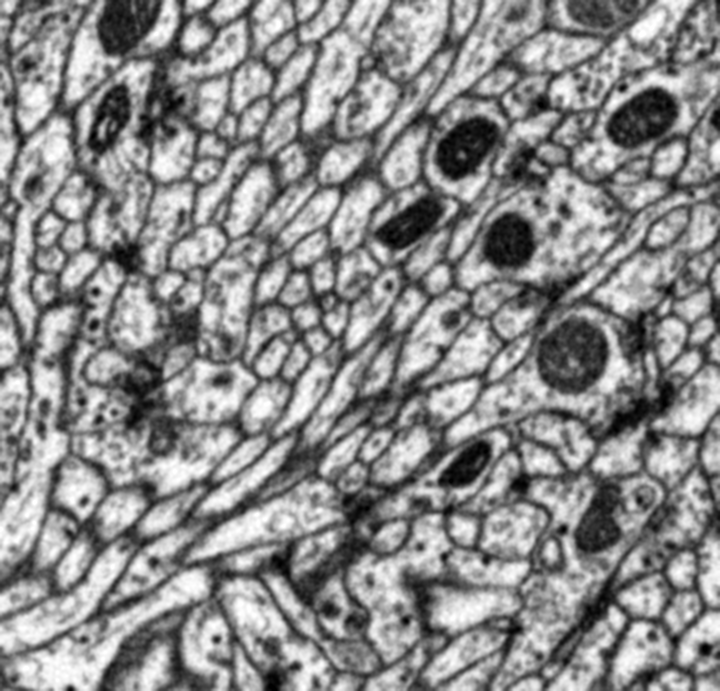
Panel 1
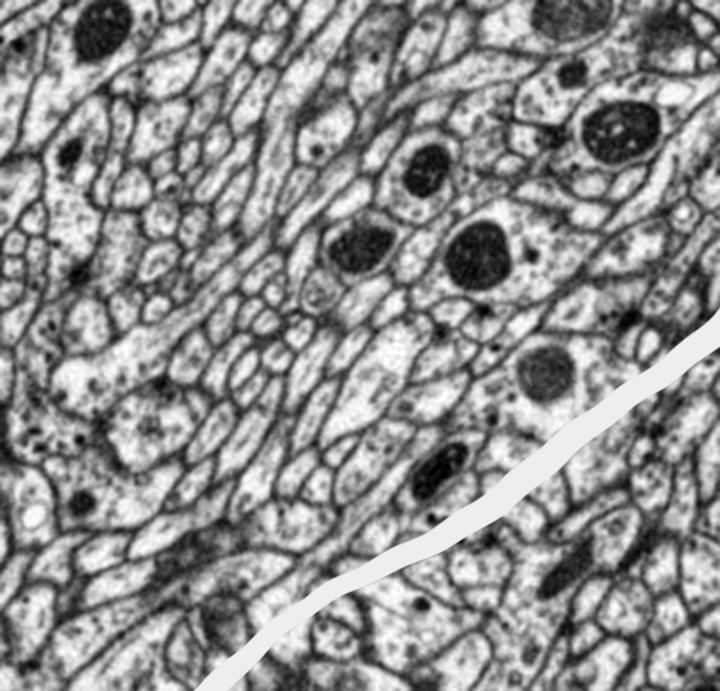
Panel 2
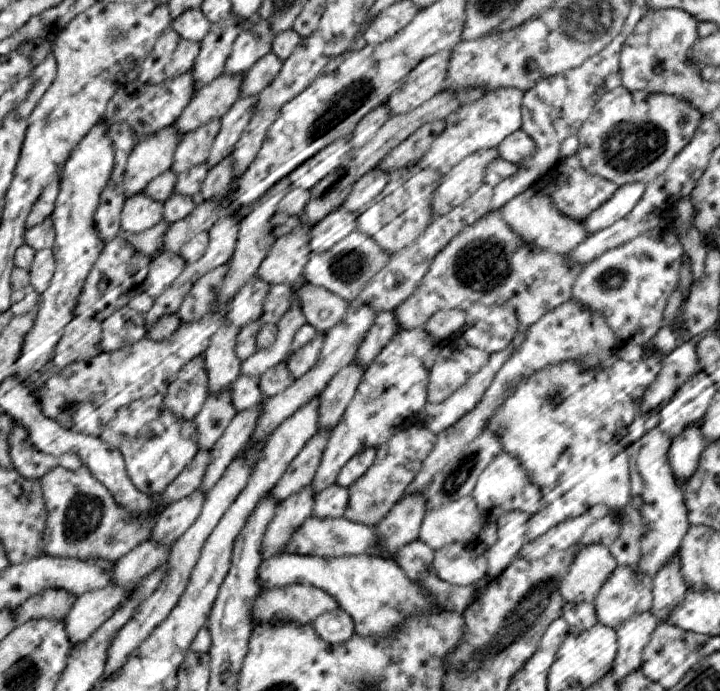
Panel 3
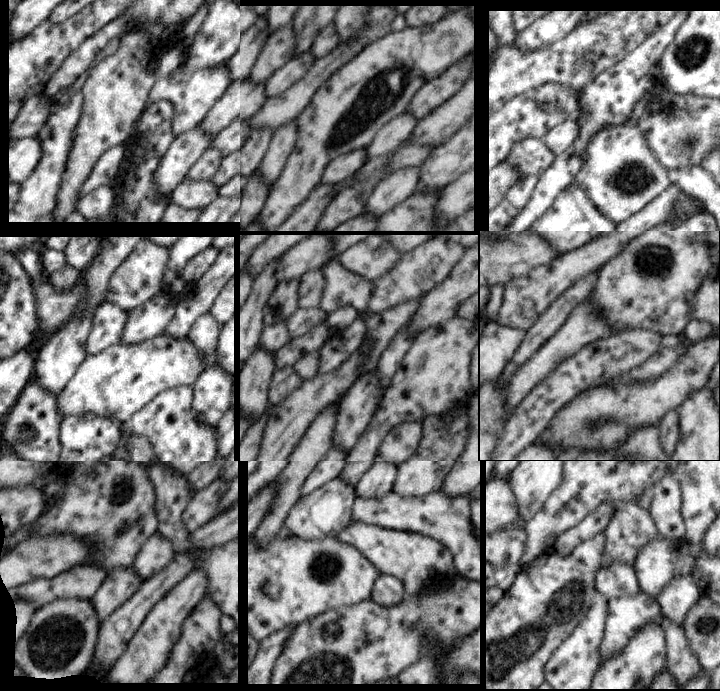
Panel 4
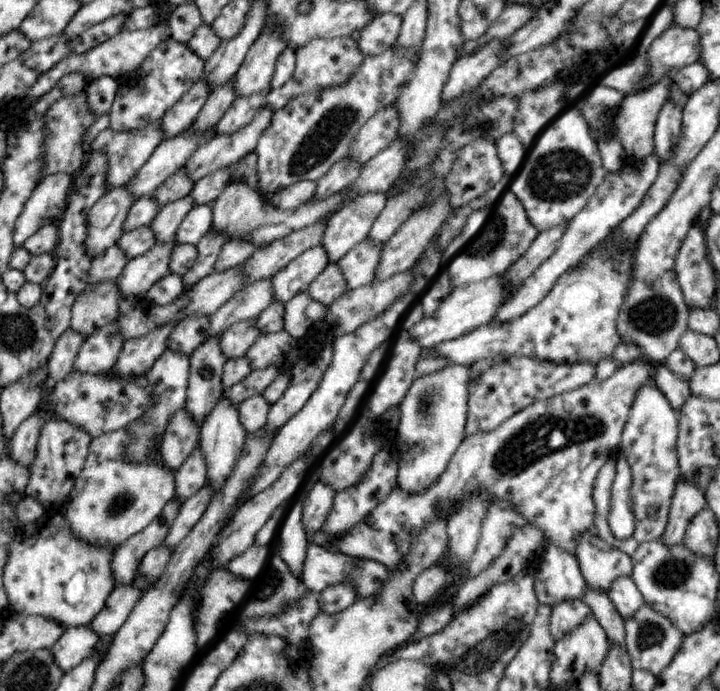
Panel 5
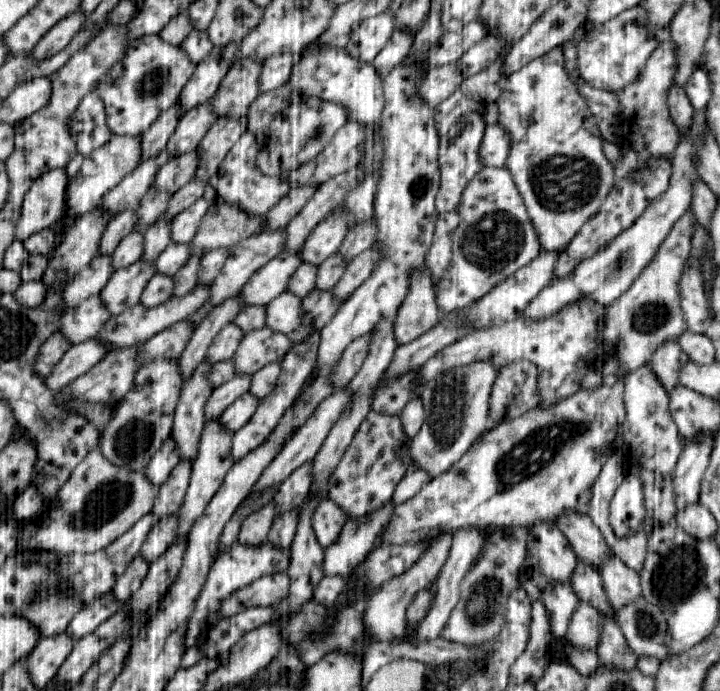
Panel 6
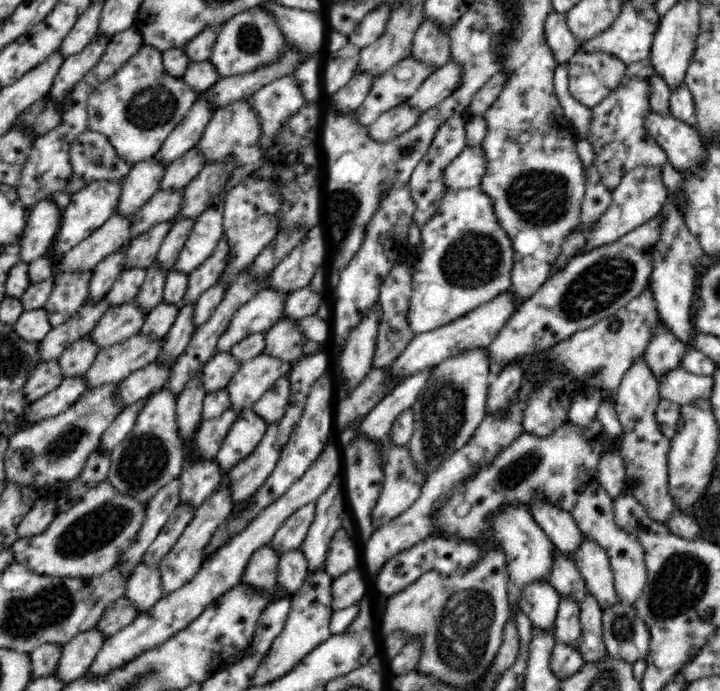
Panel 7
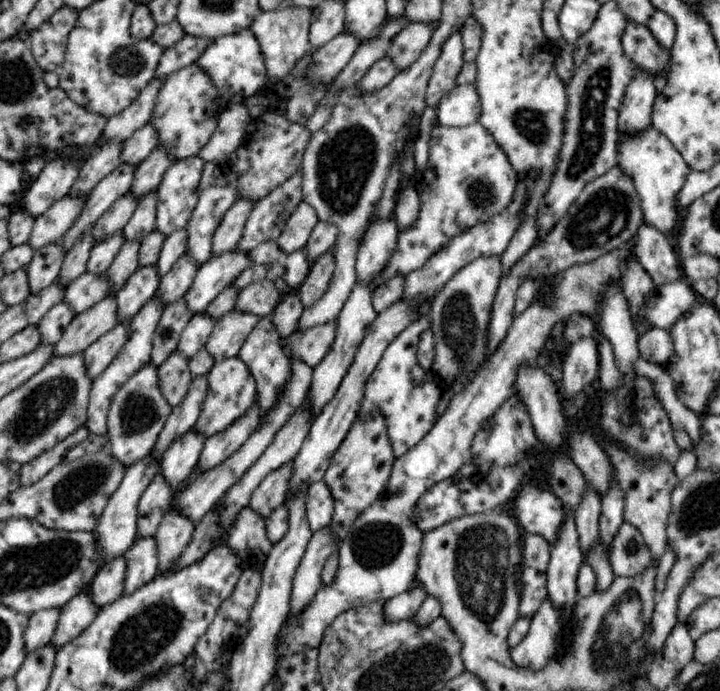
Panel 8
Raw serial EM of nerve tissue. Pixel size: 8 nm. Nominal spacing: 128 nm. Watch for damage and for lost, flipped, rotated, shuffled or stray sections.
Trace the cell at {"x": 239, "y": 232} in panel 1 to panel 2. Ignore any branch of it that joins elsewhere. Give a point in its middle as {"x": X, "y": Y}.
{"x": 193, "y": 228}

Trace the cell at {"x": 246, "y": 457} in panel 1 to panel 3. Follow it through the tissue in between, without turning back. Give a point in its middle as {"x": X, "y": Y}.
{"x": 178, "y": 518}

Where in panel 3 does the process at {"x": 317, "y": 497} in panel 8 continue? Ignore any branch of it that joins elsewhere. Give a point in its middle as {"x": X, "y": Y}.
{"x": 331, "y": 503}

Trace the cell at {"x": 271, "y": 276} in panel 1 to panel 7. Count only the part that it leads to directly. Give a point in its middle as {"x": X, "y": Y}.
{"x": 180, "y": 564}

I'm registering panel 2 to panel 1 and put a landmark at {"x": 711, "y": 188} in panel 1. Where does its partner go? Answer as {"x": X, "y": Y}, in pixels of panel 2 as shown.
{"x": 682, "y": 201}

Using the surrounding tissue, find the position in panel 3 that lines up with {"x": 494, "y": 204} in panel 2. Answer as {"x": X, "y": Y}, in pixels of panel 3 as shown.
{"x": 501, "y": 213}

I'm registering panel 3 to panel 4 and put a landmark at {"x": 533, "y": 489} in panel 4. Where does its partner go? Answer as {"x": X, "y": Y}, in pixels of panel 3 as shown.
{"x": 485, "y": 511}

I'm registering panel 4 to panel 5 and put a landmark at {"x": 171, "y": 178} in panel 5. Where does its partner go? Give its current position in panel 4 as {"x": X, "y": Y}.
{"x": 220, "y": 143}

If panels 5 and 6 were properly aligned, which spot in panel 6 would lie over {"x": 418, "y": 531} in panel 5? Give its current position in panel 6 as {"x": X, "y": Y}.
{"x": 426, "y": 537}

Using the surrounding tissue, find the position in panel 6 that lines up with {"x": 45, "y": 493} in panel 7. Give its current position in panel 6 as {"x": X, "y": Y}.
{"x": 41, "y": 470}

